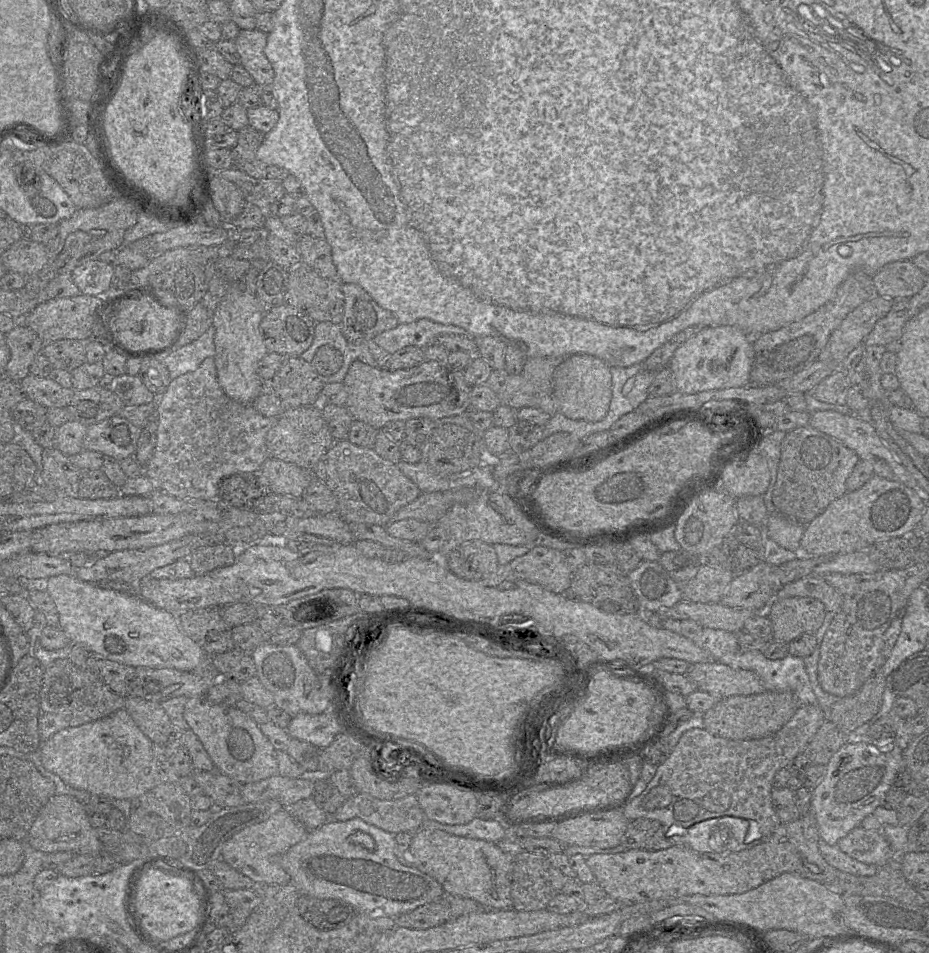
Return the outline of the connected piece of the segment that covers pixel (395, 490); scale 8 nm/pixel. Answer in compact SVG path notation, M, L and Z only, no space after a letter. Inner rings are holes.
M349 440L335 441L312 469L334 494L337 513L347 523L367 523L386 526L392 516L416 500L420 489L407 478L397 464L380 457L373 448L354 445Z

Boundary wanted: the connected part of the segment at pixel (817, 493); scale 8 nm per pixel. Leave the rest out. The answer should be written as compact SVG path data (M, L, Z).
M811 426L787 432L781 445L777 480L772 494L777 512L795 523L809 524L832 501L847 492L847 479L859 460L853 450Z

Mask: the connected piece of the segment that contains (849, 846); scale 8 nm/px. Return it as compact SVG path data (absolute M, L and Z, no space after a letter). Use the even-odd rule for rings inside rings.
M860 826L840 839L837 846L855 860L879 868L893 859L893 851L882 832Z

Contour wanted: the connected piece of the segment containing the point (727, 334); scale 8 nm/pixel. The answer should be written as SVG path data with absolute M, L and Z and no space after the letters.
M735 326L705 327L676 349L668 367L673 373L676 391L695 394L750 385L754 363L753 339Z

